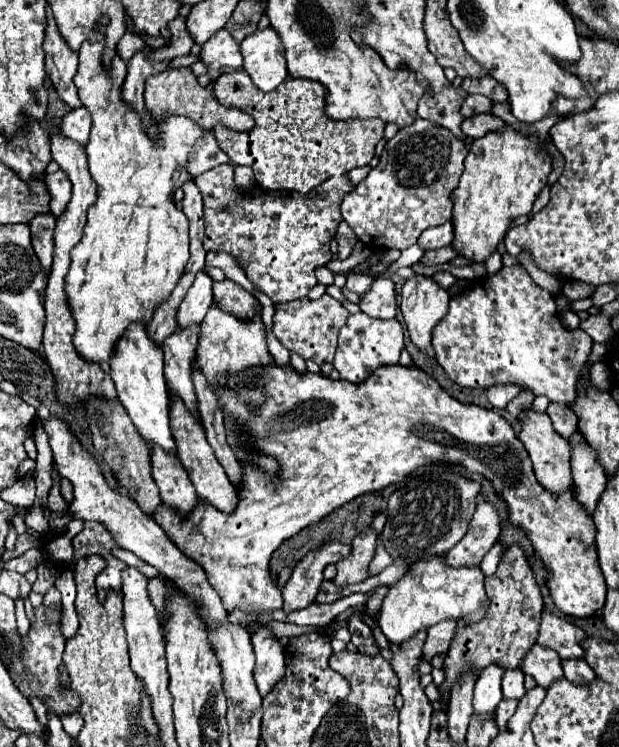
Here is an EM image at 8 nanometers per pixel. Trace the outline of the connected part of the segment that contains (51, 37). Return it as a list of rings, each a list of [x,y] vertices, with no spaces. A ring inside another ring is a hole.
[[[47,5],[47,37],[45,37],[45,67],[53,81],[53,87],[61,101],[73,111],[81,107],[77,97],[77,87],[73,85],[73,75],[77,73],[77,53],[73,53],[61,35],[57,33],[57,25],[53,25],[53,15]]]

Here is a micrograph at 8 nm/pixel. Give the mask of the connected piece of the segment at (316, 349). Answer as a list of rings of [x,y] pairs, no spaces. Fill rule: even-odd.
[[[325,293],[319,299],[305,297],[297,301],[287,301],[287,303],[275,305],[273,335],[281,341],[285,349],[299,353],[305,361],[313,361],[317,365],[333,363],[335,347],[337,347],[337,333],[345,325],[347,317],[349,317],[349,311],[329,293]]]

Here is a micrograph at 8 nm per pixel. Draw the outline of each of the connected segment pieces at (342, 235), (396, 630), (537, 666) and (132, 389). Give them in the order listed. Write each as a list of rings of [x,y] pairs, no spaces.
[[[341,221],[338,225],[336,236],[338,243],[337,258],[345,260],[351,254],[358,239],[346,221]]]
[[[433,557],[433,561],[417,561],[417,565],[411,565],[405,577],[397,581],[383,599],[383,607],[379,611],[379,627],[383,635],[391,643],[401,645],[419,631],[447,619],[463,621],[467,625],[479,621],[487,611],[483,579],[485,575],[481,569],[449,569],[441,557]]]
[[[535,645],[527,653],[521,671],[525,675],[531,675],[537,681],[537,685],[541,685],[545,689],[549,689],[553,681],[563,679],[561,657],[557,657],[557,653],[553,653],[553,649],[545,649],[541,645]]]
[[[131,325],[125,339],[117,343],[115,361],[111,361],[111,379],[117,385],[117,395],[121,405],[127,409],[137,433],[149,445],[161,447],[165,453],[177,455],[177,445],[171,433],[171,397],[163,377],[163,357],[161,349],[149,341],[143,325]]]

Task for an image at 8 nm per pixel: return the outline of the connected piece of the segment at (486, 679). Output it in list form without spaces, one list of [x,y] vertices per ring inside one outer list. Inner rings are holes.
[[[491,665],[479,675],[473,697],[473,709],[477,715],[489,717],[497,711],[497,705],[501,703],[501,677],[503,669],[497,665]]]

